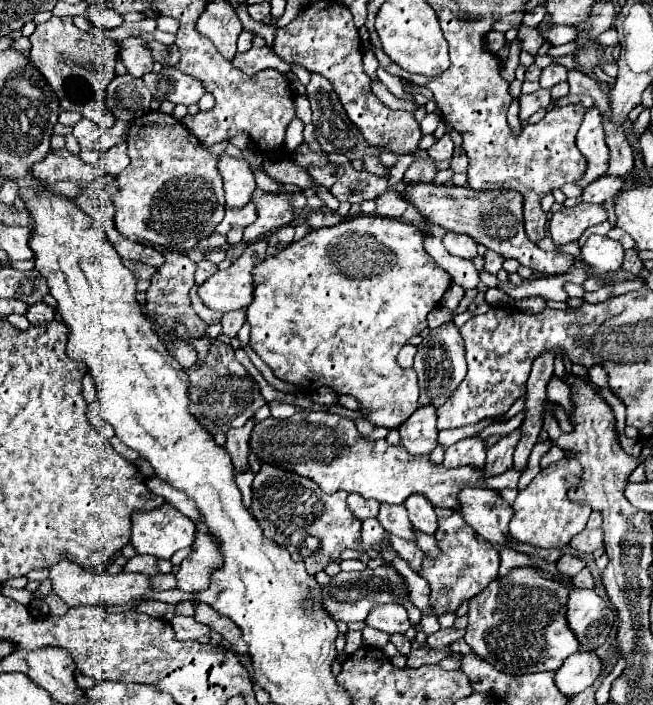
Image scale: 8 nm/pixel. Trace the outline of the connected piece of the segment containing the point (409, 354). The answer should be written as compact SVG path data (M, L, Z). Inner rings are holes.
M407 344L407 346L401 348L397 360L399 360L399 364L401 364L403 368L411 368L411 366L413 366L413 358L415 358L415 354L417 354L417 346Z

